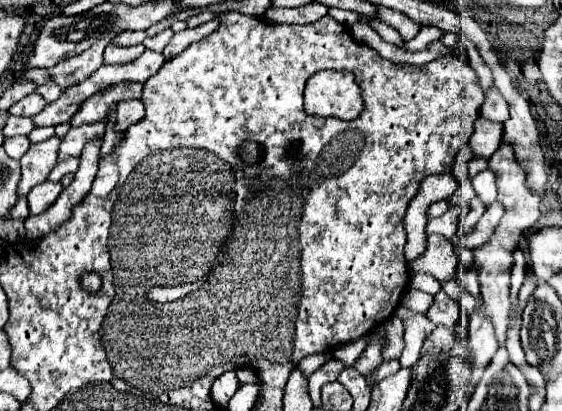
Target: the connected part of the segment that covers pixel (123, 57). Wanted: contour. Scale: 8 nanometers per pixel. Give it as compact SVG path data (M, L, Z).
M108 46L104 52L104 64L124 64L140 58L144 52L144 46L128 46L128 48L118 48L118 46Z

